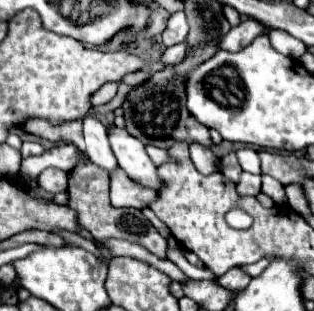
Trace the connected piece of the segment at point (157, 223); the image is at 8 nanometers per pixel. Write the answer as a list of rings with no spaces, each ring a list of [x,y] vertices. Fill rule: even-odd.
[[[141,209],[141,211],[143,211],[143,215],[153,223],[153,227],[155,227],[155,229],[165,237],[165,239],[171,237],[171,229],[169,229],[169,227],[167,227],[167,225],[165,225],[165,223],[163,223],[163,221],[161,221],[161,219],[151,211],[151,209]]]

